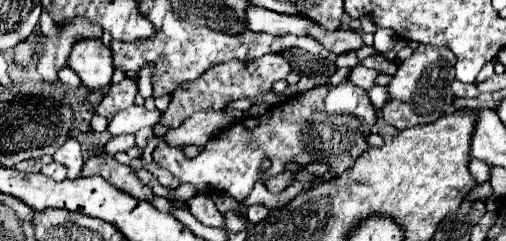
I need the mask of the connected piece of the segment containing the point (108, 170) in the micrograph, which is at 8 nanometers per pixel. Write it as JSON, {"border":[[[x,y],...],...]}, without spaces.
{"border":[[[111,154],[89,156],[83,166],[83,176],[103,176],[109,184],[131,194],[133,198],[151,200],[151,188],[145,186],[129,166],[119,164]]]}

